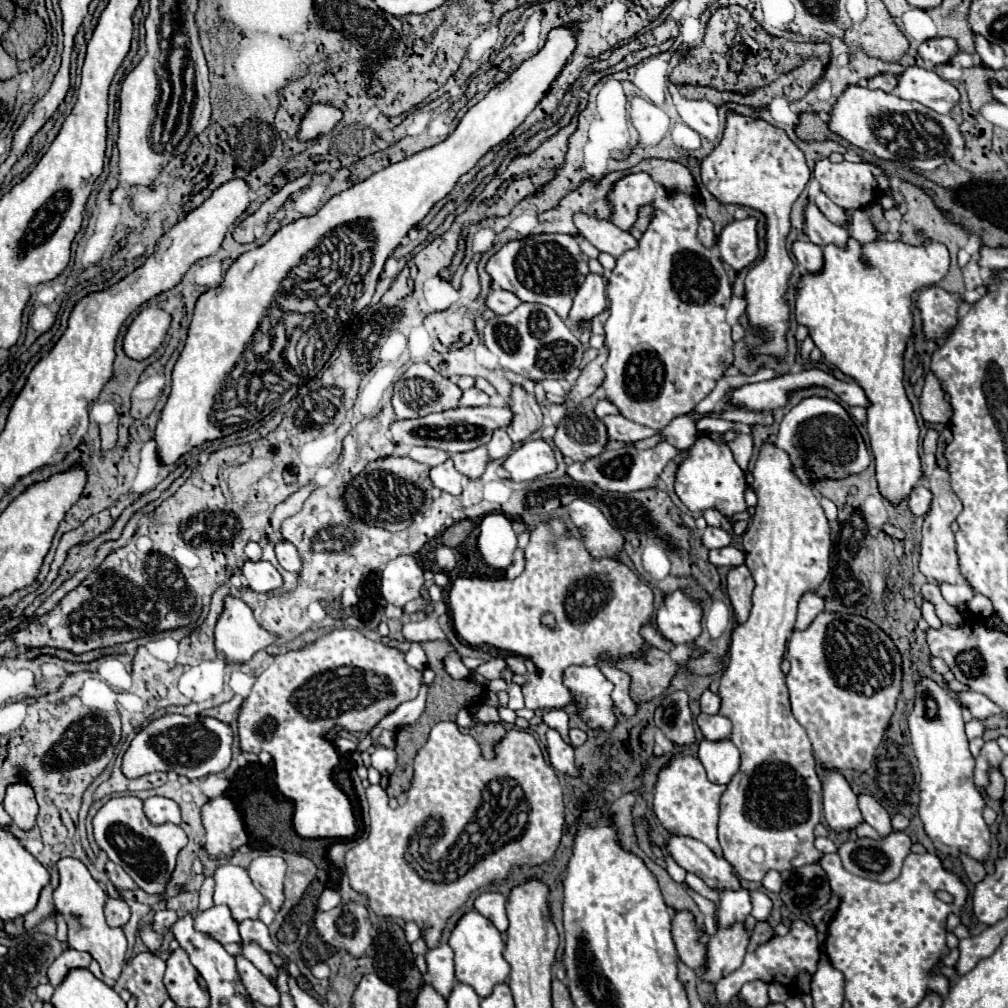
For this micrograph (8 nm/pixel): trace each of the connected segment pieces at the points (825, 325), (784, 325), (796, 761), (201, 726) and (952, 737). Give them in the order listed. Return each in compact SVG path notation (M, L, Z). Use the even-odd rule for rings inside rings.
M850 236L846 248L826 244L824 268L820 272L804 272L802 286L796 290L796 322L808 328L810 338L822 350L824 358L846 376L854 378L868 396L870 406L866 408L866 430L876 460L876 478L882 496L892 502L904 500L922 478L922 466L918 458L920 430L912 402L908 400L904 388L904 350L908 338L912 336L912 294L920 288L938 284L948 274L948 262L948 248L940 242L932 242L930 246L910 246L902 240L872 240L868 244L860 244Z
M728 110L722 140L702 160L700 168L702 184L718 202L754 208L766 216L766 252L748 270L746 312L750 324L764 326L770 334L770 340L758 346L754 352L784 356L784 334L788 330L788 304L784 302L784 292L788 288L788 278L794 268L786 250L786 236L790 232L790 208L810 178L804 154L782 128L768 124L762 118L744 116Z
M764 444L762 452L758 456L756 468L752 472L754 476L754 490L758 494L758 504L756 504L756 512L752 516L752 520L748 522L748 530L744 532L744 552L746 552L746 564L752 572L752 578L756 582L754 592L752 592L752 612L748 614L748 620L744 624L736 624L736 628L732 630L732 642L730 642L730 664L726 668L726 672L722 674L722 682L718 688L718 696L722 700L720 706L720 714L726 716L732 722L732 736L730 740L734 742L734 746L740 750L740 770L736 772L736 776L730 780L724 796L720 798L720 820L718 820L718 842L722 848L724 858L730 862L732 872L736 878L752 882L761 882L766 876L766 872L776 870L776 872L784 872L784 870L792 870L792 868L800 868L806 864L814 864L822 858L822 852L816 850L814 846L814 826L820 822L822 816L822 790L820 790L820 780L818 774L814 770L814 752L812 752L812 744L806 736L806 730L798 724L798 720L792 716L790 712L790 700L788 700L788 688L786 688L786 676L780 670L780 662L784 658L786 652L786 642L788 642L788 634L794 630L794 622L796 622L796 608L798 608L798 600L804 592L808 590L818 590L818 586L822 584L822 580L826 578L828 570L830 570L830 526L828 520L824 516L824 510L820 508L818 502L818 494L812 490L812 486L804 486L794 474L792 474L792 466L790 466L790 458L786 452L778 450L772 444Z
M164 714L144 726L130 742L122 758L122 772L126 778L140 778L150 772L176 772L188 780L198 780L208 774L222 772L230 764L232 730L228 724L212 716L182 716Z
M920 678L916 682L916 702L908 716L914 754L922 772L920 780L920 808L918 814L924 822L926 834L942 854L966 852L976 860L986 860L990 850L990 830L982 820L984 798L974 786L974 758L968 750L968 738L964 734L964 720L960 704L954 702L948 692L932 678ZM926 698L936 702L936 712L926 712Z

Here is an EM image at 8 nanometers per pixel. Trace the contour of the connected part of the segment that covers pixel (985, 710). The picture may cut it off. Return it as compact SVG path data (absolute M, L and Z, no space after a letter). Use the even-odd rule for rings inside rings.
M962 692L960 694L960 702L972 712L974 718L986 718L986 716L992 716L992 714L1000 714L1000 706L994 704L992 700L988 700L984 694L978 694L978 692Z

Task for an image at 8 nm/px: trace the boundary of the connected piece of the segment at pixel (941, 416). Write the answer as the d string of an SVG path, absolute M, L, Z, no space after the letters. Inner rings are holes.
M932 372L926 374L926 384L919 397L920 412L925 422L949 424L952 417L952 408L944 398L940 382Z

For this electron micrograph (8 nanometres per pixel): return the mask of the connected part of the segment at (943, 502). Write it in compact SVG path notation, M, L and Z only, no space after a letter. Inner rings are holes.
M936 466L932 476L930 476L930 492L932 492L932 508L924 516L924 526L922 526L922 544L920 544L920 562L918 568L920 572L930 580L930 582L958 582L960 576L960 566L956 560L956 542L954 542L954 532L952 532L952 522L956 522L958 514L962 512L962 504L958 496L952 492L950 480L948 480L948 470Z

